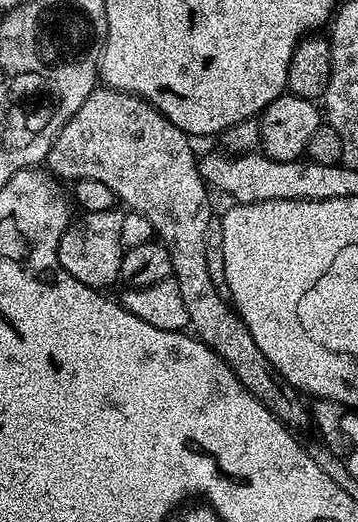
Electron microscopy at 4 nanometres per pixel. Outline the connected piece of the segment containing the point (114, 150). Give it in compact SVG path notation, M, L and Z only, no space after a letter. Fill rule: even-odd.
M95 88L88 96L88 100L80 104L80 112L76 112L76 116L72 116L72 120L68 120L68 124L64 124L64 128L56 136L45 165L59 180L67 180L66 178L74 182L100 180L100 184L112 188L115 199L123 207L140 216L148 216L157 241L166 246L172 256L174 269L172 277L179 284L180 297L184 300L184 308L188 310L189 329L229 364L240 382L274 415L289 426L297 426L296 424L302 420L309 419L310 412L307 405L304 406L302 402L304 400L294 387L287 386L277 378L267 358L252 339L252 334L243 324L238 311L227 297L219 292L216 284L212 284L212 275L208 273L208 263L204 257L208 224L212 221L210 198L206 195L208 187L202 178L202 173L198 171L199 159L194 158L190 142L192 142L191 135L176 128L176 124L169 122L155 106L151 106L144 99L137 98L124 90Z

